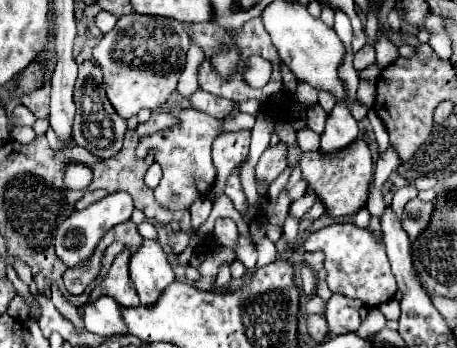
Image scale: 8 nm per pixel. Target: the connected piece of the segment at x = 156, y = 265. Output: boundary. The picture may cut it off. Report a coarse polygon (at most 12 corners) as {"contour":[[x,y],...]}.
{"contour":[[156,240],[130,256],[140,304],[152,304],[174,270]]}

